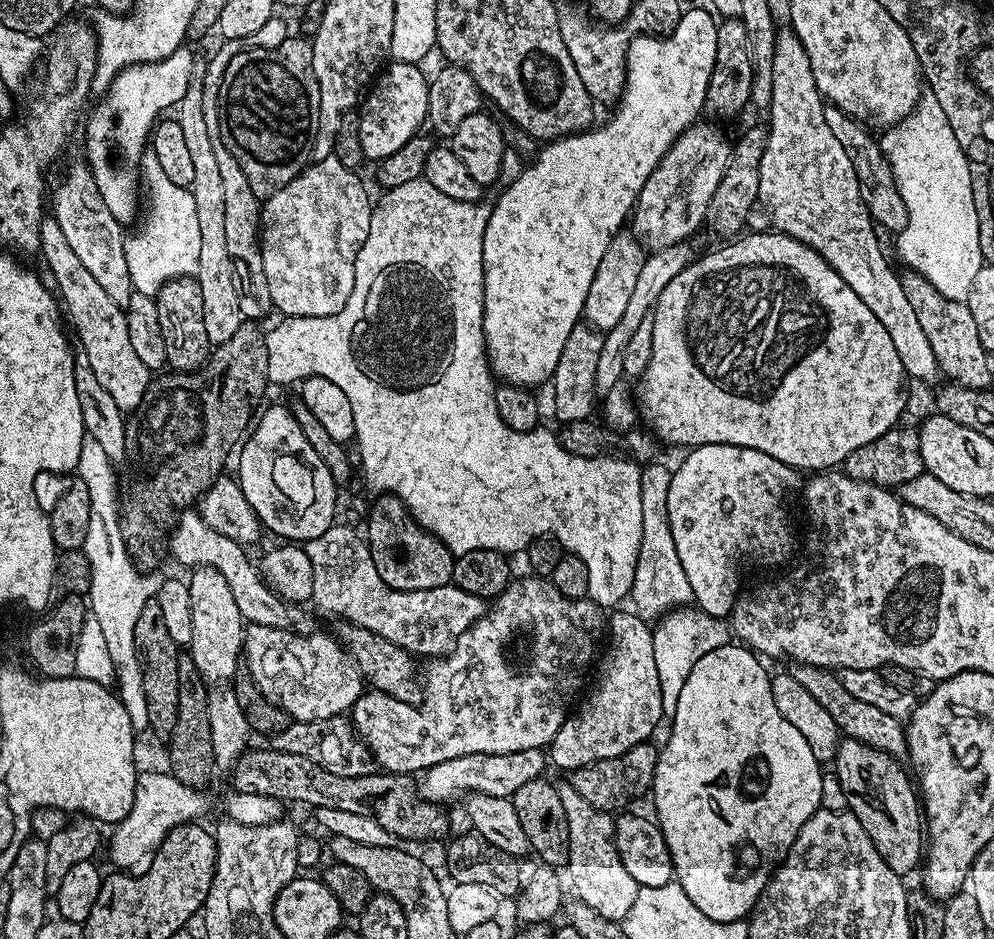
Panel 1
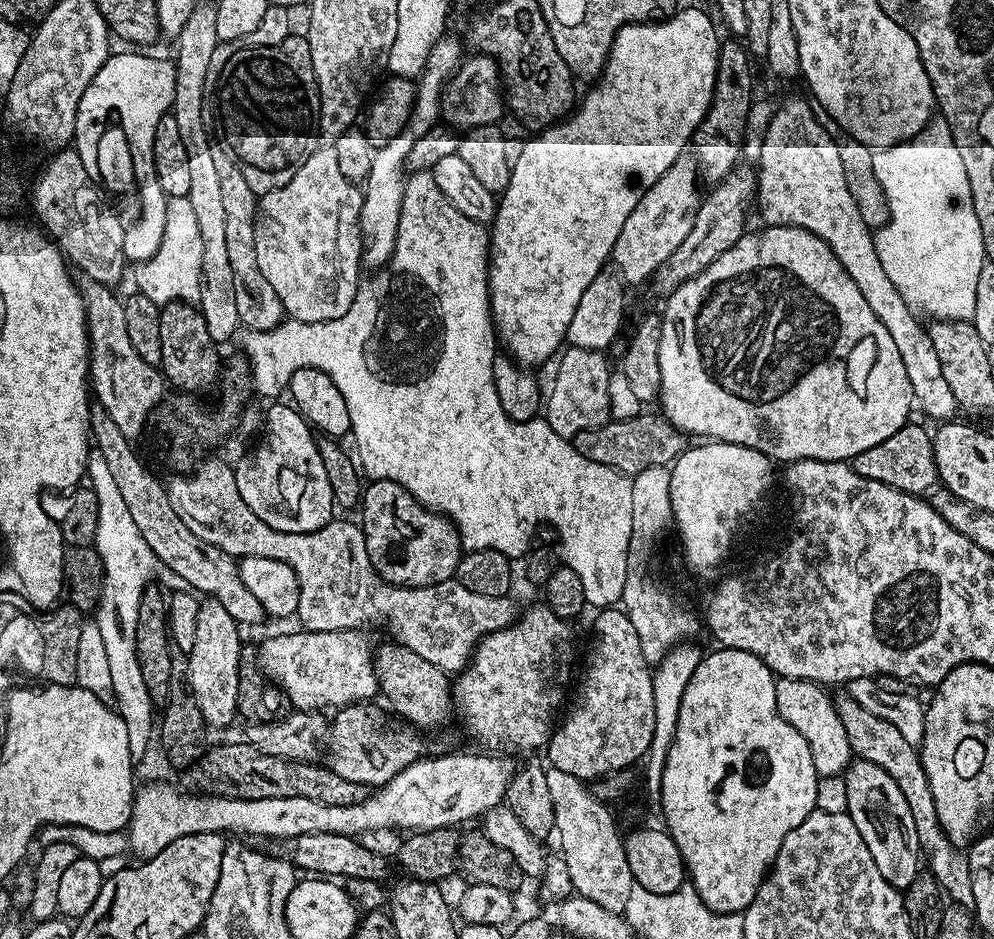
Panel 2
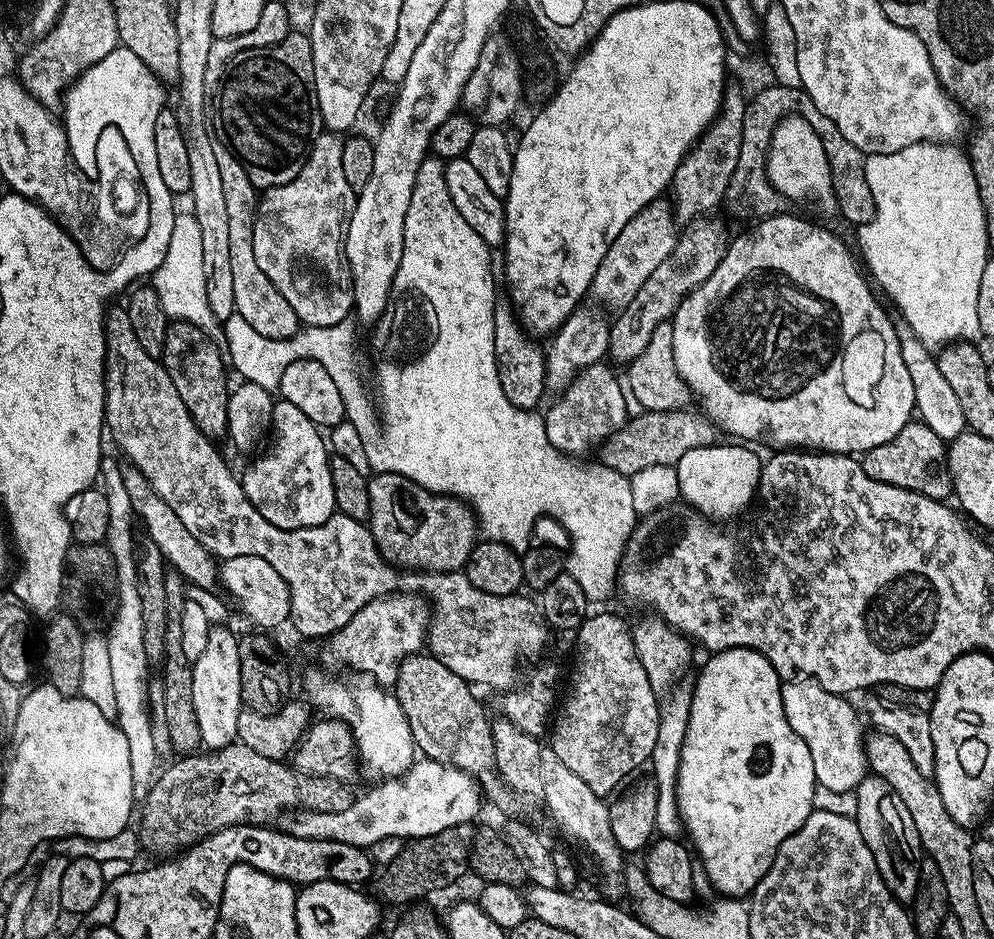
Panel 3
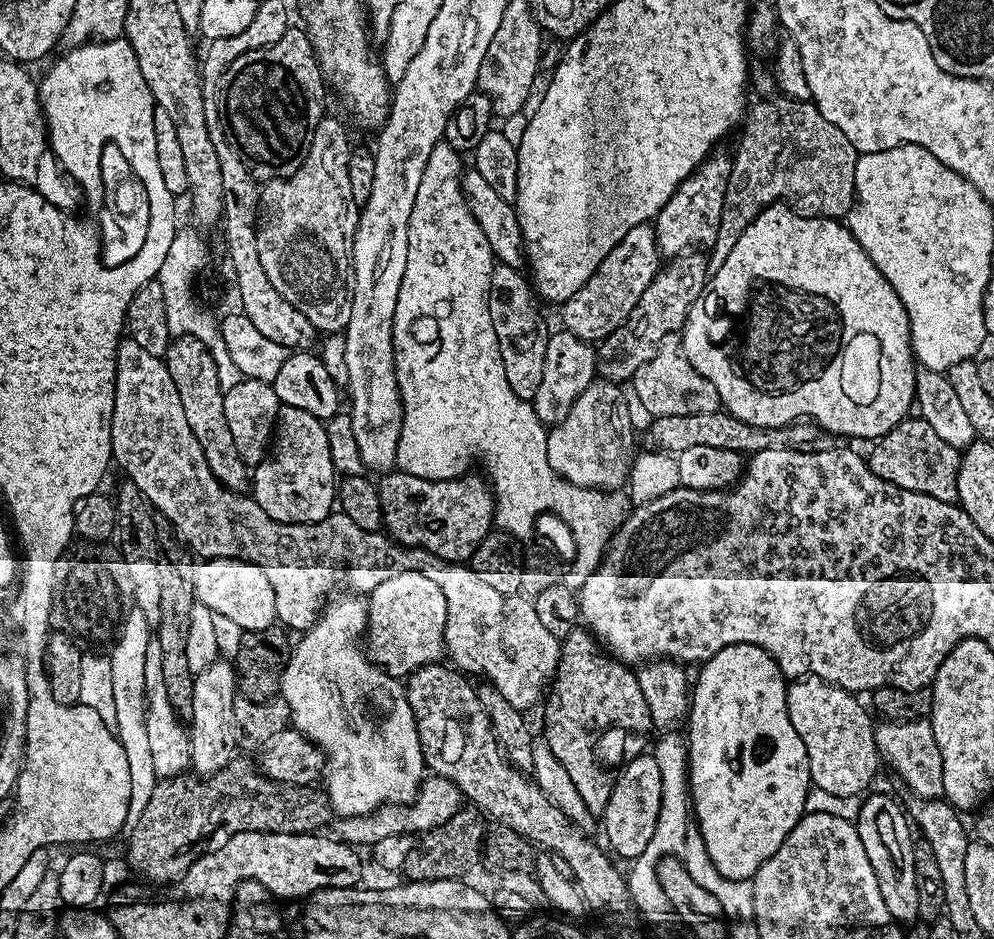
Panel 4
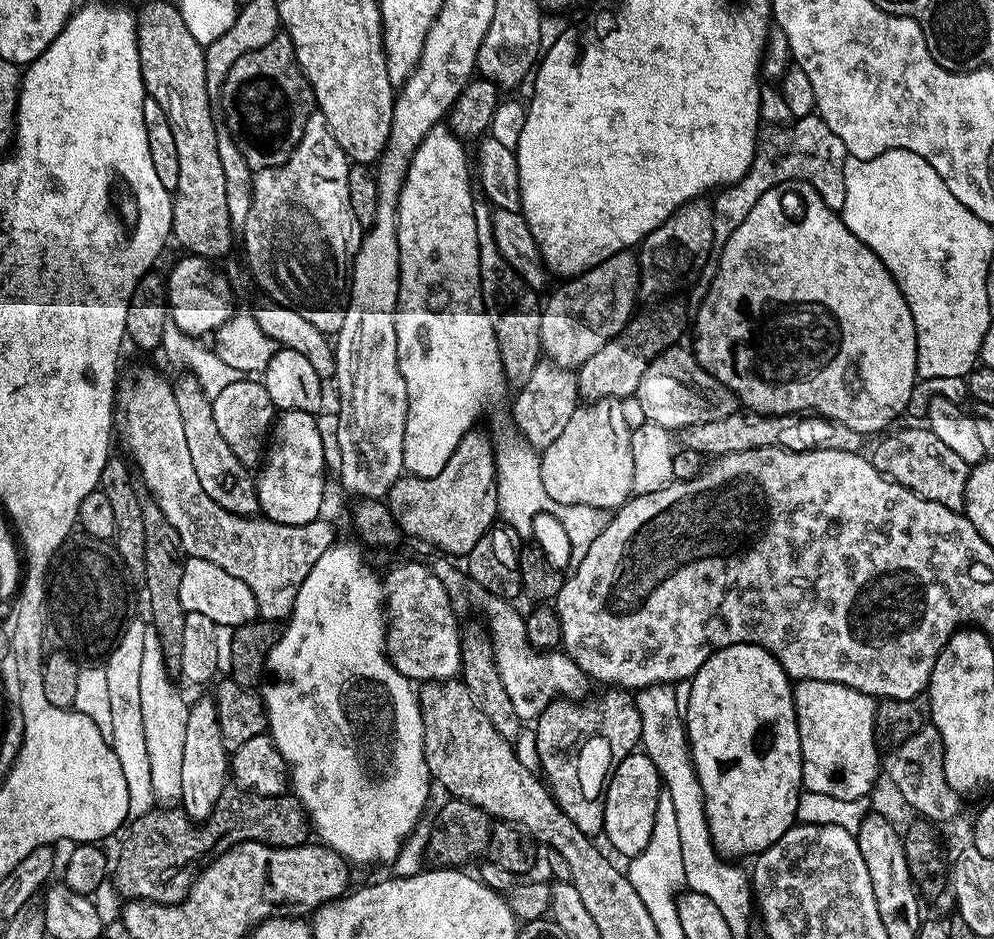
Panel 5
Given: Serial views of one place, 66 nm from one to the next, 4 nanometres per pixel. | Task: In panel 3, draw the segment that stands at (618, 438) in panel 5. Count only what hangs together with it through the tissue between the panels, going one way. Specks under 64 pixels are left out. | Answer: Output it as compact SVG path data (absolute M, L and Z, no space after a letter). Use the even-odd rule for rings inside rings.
M597 362L576 373L571 384L555 397L548 412L543 413L546 426L546 438L565 454L584 454L604 443L605 438L614 434L621 426L628 423L629 397L623 383L616 381L613 369L607 363ZM608 368L609 369L608 369ZM625 396L625 397L624 397Z

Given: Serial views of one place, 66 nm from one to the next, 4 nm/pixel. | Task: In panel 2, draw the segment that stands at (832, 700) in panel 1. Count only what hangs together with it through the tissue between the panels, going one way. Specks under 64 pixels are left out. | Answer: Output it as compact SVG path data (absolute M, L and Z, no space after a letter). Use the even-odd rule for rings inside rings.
M847 690L837 692L840 693L835 693L834 699L838 718L842 718L846 738L850 738L853 757L874 762L874 766L882 766L882 770L886 770L886 774L890 774L890 778L898 782L898 790L902 790L907 804L910 805L914 831L918 834L923 859L933 878L940 883L941 893L953 904L969 910L975 909L974 886L970 878L967 855L950 842L950 838L938 822L938 806L934 806L934 794L930 790L928 775L920 761L917 745L906 742L906 738L902 738L902 733L896 729L894 722L886 722L886 718L870 714L870 710L862 706L862 702L854 702L854 698L850 698Z

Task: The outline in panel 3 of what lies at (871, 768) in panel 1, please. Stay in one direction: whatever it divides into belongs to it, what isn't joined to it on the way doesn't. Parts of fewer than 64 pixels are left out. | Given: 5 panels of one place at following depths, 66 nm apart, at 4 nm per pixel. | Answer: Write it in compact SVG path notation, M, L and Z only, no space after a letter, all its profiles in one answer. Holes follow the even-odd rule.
M871 774L854 789L856 798L856 815L854 817L858 830L870 846L870 854L874 854L874 866L878 866L878 874L882 882L886 882L886 890L901 904L911 905L916 897L916 887L920 885L920 859L922 849L918 830L914 830L914 822L910 818L902 798L890 790L890 782Z

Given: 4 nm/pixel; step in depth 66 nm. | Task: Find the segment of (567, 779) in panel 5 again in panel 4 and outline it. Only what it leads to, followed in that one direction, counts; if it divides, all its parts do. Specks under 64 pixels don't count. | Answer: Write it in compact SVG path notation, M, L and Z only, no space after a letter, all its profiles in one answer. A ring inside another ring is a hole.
M577 626L562 640L560 661L543 708L542 739L549 744L555 758L558 758L570 774L571 781L577 786L586 806L595 814L603 813L604 807L610 801L617 773L628 760L639 756L649 747L648 735L653 735L654 732L650 706L646 706L646 698L642 698L639 675L629 665L605 654L596 637L587 628Z

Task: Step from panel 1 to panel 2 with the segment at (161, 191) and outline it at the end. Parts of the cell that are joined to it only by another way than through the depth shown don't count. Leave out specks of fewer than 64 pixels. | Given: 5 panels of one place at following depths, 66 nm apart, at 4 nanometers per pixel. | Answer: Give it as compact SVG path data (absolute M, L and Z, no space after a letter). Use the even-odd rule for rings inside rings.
M186 196L169 199L164 215L164 236L158 250L140 263L144 264L136 268L135 287L142 294L153 297L157 304L163 306L175 300L199 301L202 282L202 234L198 231L194 206L190 206Z

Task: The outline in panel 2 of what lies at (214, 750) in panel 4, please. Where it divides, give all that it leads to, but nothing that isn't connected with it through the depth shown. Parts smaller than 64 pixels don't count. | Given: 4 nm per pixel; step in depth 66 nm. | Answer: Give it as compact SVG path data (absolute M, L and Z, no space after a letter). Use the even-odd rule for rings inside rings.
M208 598L198 610L198 631L194 646L188 653L188 681L192 692L198 698L204 721L209 729L224 728L232 719L237 719L236 699L238 698L238 658L242 641L241 629L236 620L230 618L230 610L216 599Z

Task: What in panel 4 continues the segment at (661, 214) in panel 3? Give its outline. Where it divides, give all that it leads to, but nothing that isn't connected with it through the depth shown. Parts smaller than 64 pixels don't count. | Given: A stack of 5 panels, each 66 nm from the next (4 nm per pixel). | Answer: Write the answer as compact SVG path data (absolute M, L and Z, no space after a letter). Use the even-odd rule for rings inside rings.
M651 223L639 224L610 250L594 274L583 283L582 289L561 305L561 325L588 343L594 344L604 340L630 316L635 303L642 298L643 291L650 286L659 269L660 255L655 227Z

